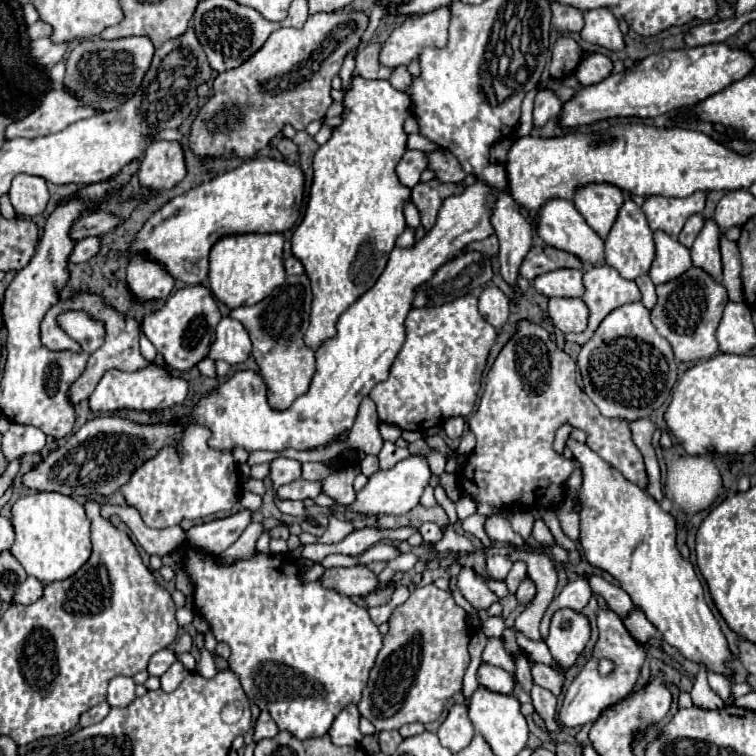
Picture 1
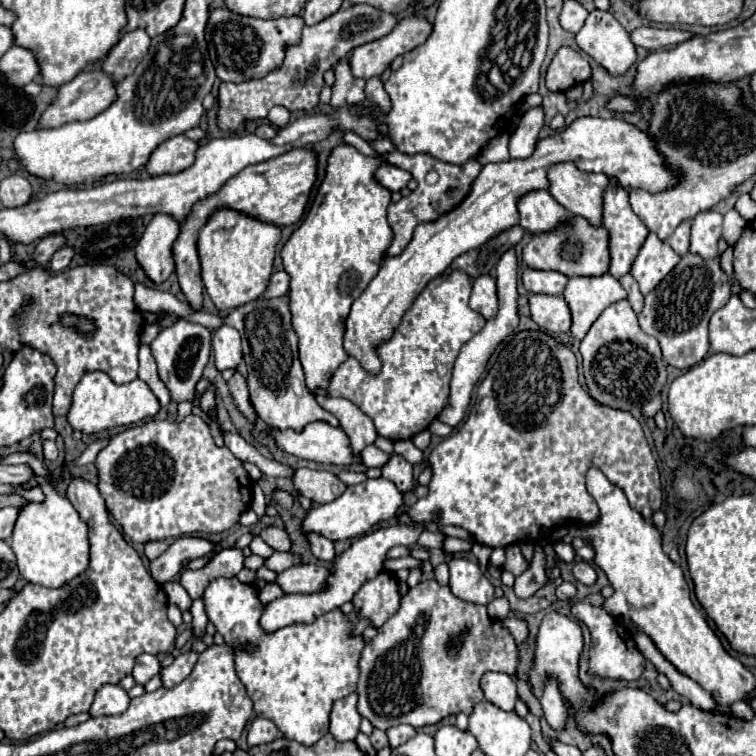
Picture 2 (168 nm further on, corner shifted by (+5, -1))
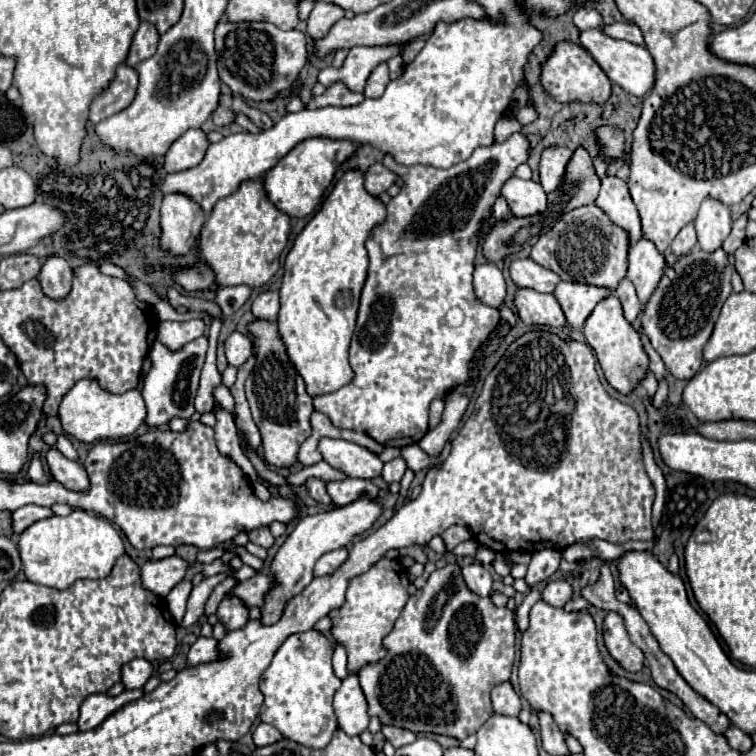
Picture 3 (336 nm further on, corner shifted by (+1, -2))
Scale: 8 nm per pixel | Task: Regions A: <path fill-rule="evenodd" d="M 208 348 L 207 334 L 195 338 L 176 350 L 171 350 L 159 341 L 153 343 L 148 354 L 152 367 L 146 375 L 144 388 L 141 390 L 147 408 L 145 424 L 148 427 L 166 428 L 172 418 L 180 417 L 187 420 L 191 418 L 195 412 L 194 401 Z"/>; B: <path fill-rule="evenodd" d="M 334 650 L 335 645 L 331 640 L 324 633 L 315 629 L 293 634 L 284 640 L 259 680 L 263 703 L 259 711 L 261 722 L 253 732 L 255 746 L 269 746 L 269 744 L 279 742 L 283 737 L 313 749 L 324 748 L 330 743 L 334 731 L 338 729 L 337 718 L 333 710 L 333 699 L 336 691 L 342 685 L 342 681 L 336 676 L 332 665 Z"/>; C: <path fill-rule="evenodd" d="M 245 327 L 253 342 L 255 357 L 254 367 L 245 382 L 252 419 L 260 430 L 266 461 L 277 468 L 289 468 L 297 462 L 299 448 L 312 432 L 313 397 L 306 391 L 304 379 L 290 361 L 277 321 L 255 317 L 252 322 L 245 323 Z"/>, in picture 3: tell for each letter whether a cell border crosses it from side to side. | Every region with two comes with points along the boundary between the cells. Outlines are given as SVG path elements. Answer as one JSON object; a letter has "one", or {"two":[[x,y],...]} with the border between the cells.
{"A":"one","B":{"two":[[261,722],[271,723],[282,737]]},"C":"one"}

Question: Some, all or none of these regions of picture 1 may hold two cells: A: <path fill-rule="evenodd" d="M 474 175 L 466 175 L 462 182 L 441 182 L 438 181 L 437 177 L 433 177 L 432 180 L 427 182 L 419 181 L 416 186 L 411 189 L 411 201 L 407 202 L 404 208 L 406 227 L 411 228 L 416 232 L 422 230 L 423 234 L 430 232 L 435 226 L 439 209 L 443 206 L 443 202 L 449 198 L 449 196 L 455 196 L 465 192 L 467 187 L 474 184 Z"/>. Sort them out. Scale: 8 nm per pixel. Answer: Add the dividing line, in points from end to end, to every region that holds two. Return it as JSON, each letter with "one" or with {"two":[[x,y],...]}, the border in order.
{"A":{"two":[[411,201],[419,214],[419,226],[421,229]]}}

